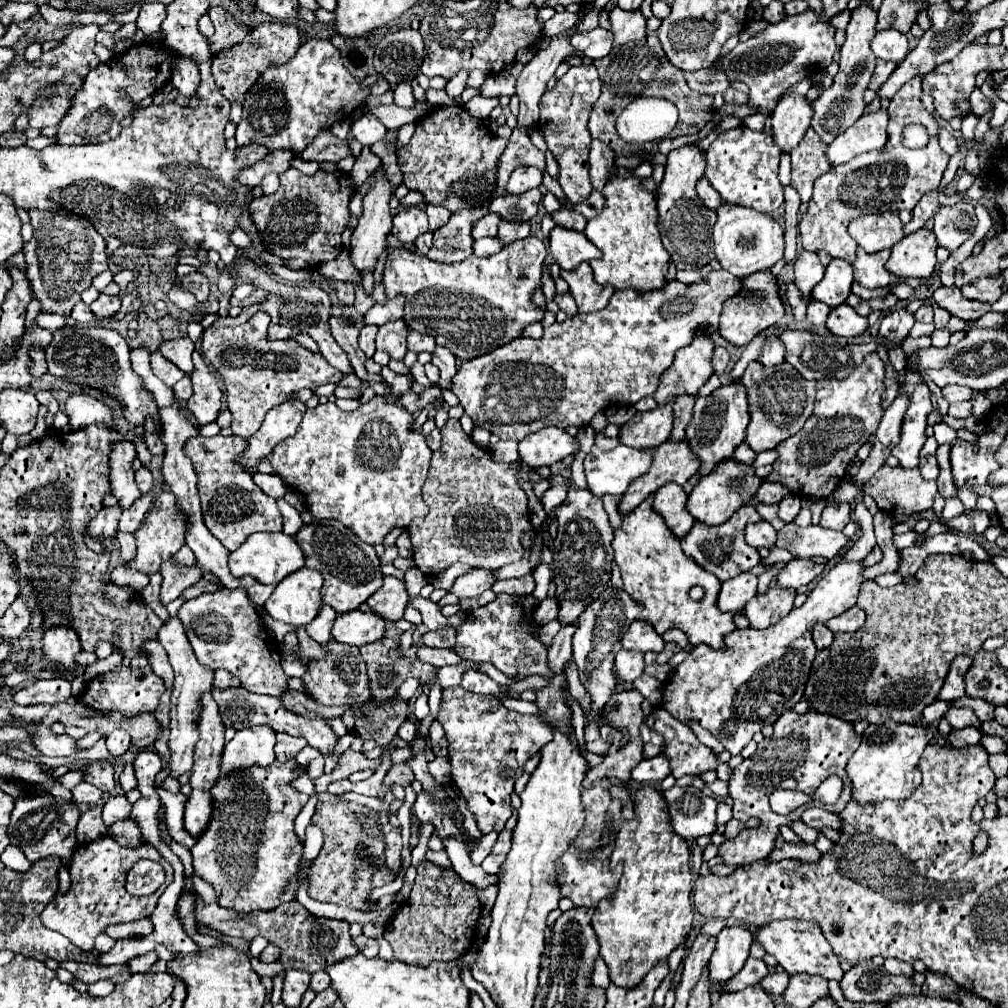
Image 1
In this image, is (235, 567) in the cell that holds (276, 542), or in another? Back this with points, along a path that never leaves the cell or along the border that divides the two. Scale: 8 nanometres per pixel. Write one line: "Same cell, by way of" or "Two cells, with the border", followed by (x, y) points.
Same cell, by way of (280, 546)

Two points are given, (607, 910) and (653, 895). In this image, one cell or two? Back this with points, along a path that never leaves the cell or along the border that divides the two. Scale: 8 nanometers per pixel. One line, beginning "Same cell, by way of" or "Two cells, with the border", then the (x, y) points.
Same cell, by way of (633, 917)

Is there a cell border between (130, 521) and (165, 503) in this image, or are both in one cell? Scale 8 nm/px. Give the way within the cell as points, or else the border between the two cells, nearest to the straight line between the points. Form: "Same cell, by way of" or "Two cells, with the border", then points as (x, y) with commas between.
Two cells, with the border (134, 534), (144, 524), (145, 518), (147, 517), (147, 514), (149, 513), (149, 510), (152, 508), (153, 502), (155, 501), (155, 497)

